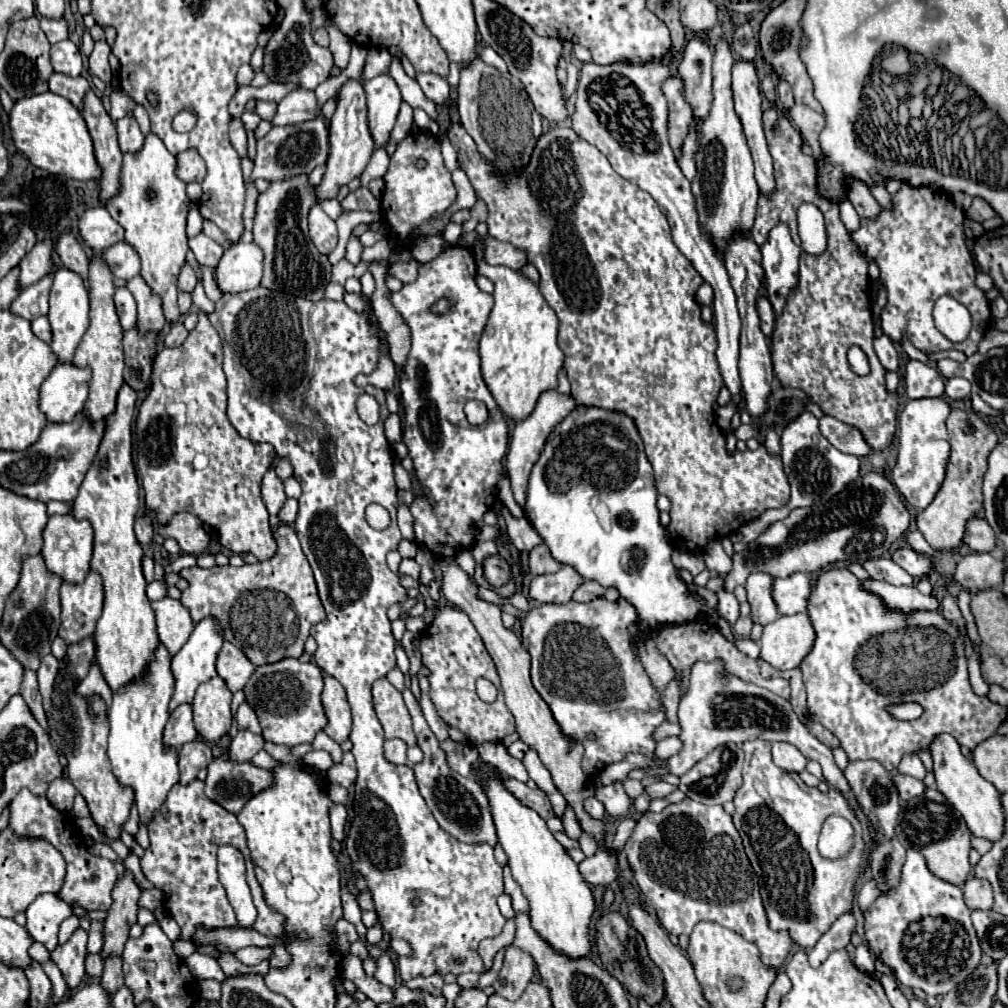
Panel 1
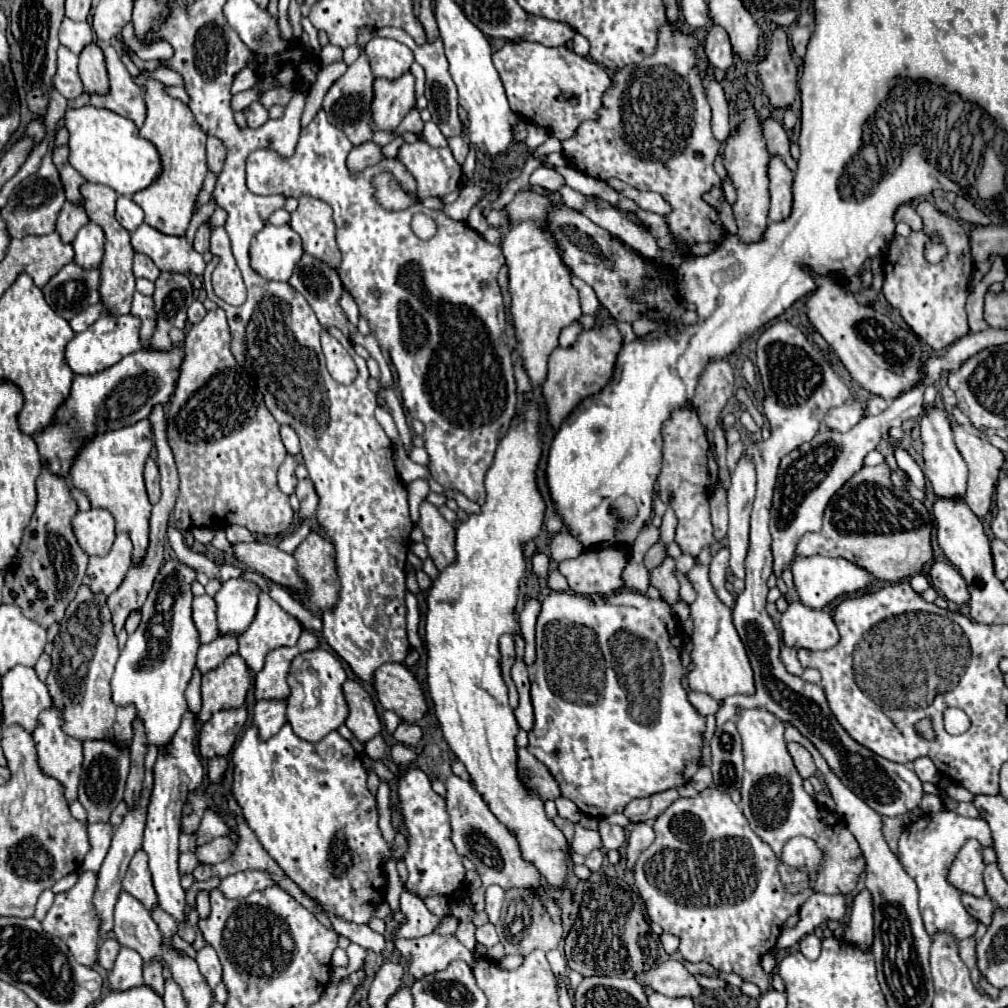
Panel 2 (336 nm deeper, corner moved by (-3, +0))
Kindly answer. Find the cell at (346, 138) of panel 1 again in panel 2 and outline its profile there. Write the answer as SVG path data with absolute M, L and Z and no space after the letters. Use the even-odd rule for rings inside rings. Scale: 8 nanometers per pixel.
M411 73L389 81L375 79L371 123L373 131L393 131L415 103L415 79Z

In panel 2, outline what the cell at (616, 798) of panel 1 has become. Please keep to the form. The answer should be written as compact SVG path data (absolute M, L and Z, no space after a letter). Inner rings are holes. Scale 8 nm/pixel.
M605 817L599 819L599 833L601 833L601 839L603 839L603 847L605 851L609 849L619 849L625 841L625 831L623 827L619 825L611 825Z

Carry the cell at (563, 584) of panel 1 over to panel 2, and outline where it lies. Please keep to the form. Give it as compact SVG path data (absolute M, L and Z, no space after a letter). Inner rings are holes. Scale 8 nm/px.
M587 549L575 559L561 561L559 573L567 579L569 589L579 595L607 595L623 587L621 571L627 563L627 549Z

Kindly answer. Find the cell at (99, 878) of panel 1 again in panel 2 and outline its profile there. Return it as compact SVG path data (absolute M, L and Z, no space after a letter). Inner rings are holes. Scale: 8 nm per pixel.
M47 709L39 715L41 727L37 727L33 731L33 741L37 747L37 763L41 767L41 771L45 771L45 775L57 779L63 787L63 795L67 799L67 803L71 805L77 799L77 785L79 785L79 775L81 775L81 763L83 763L83 753L81 753L81 741L65 735L61 731L61 719L59 719L59 711L57 709Z

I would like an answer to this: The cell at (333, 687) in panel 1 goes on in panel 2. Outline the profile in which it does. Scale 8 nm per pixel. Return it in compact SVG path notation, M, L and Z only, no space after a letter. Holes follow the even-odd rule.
M351 679L343 683L343 695L349 705L349 717L345 725L361 743L367 743L381 731L381 721L375 713L375 705L363 685Z

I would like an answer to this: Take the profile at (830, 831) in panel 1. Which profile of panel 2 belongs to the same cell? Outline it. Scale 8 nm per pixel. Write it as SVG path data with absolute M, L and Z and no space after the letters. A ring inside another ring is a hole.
M711 787L693 799L677 799L655 819L653 829L657 835L655 841L635 863L635 883L645 901L649 919L661 925L665 933L681 939L679 951L687 961L707 961L717 971L737 973L743 981L755 983L761 993L767 993L771 979L761 967L761 957L775 947L781 925L787 917L797 913L813 895L813 887L799 893L787 893L779 875L779 863L787 863L789 867L803 869L807 873L817 873L823 865L825 853L811 839L797 837L797 841L787 843L787 855L779 859L771 847L751 831L747 819L731 797Z

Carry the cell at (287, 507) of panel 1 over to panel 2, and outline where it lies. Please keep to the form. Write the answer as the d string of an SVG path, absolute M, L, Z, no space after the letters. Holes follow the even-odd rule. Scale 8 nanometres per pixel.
M303 479L297 483L297 489L295 489L295 495L297 499L301 501L301 509L299 509L299 517L305 521L305 519L311 519L315 515L315 509L317 509L317 493L313 489L313 483L311 479Z

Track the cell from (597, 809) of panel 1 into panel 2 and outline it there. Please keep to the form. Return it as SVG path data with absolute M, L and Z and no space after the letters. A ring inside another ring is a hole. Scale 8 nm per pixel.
M593 849L587 857L577 857L577 859L573 859L573 863L583 863L583 865L587 865L591 871L597 871L597 869L601 867L601 863L603 863L603 853L601 853L601 849Z

